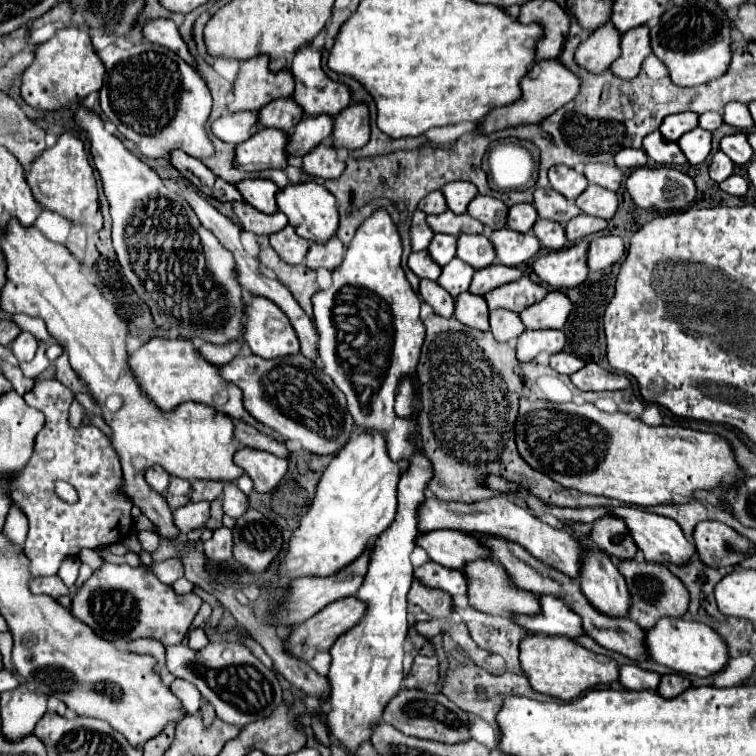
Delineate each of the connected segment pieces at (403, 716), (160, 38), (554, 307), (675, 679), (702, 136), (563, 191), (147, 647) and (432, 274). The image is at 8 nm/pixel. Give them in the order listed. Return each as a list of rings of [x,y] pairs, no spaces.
[[[400,689],[398,695],[388,701],[382,713],[382,721],[394,725],[398,731],[420,737],[420,739],[432,739],[432,741],[442,741],[442,743],[466,741],[470,737],[466,719],[468,719],[468,713],[462,711],[452,701],[448,701],[442,693],[430,695],[420,689]]]
[[[150,19],[148,23],[144,23],[142,27],[142,35],[146,41],[150,43],[158,43],[158,45],[164,45],[168,47],[170,51],[174,51],[176,55],[180,55],[186,63],[194,65],[194,57],[190,55],[186,43],[182,41],[180,33],[178,33],[178,27],[174,25],[172,19]]]
[[[550,291],[542,301],[520,313],[526,329],[562,329],[572,311],[570,299],[560,291]]]
[[[670,673],[670,675],[662,675],[660,685],[658,685],[658,693],[662,693],[662,697],[674,699],[678,697],[682,691],[686,691],[690,687],[690,681],[678,673]]]
[[[696,127],[696,129],[688,131],[688,133],[684,133],[684,137],[680,141],[676,141],[676,143],[682,149],[682,153],[686,155],[688,163],[690,165],[698,165],[710,153],[710,139],[712,139],[710,133],[706,133],[704,129]]]
[[[556,165],[548,171],[548,179],[554,191],[558,191],[560,195],[564,195],[566,199],[576,199],[586,187],[588,181],[582,173],[576,173],[574,169],[566,167],[566,165]]]
[[[136,639],[136,641],[130,641],[128,651],[152,655],[158,661],[158,669],[164,667],[164,645],[160,641],[154,641],[154,639]]]
[[[428,251],[412,253],[410,259],[408,259],[408,267],[410,267],[412,273],[416,273],[420,279],[436,281],[436,277],[440,275],[440,267],[432,261],[432,257],[428,255]]]

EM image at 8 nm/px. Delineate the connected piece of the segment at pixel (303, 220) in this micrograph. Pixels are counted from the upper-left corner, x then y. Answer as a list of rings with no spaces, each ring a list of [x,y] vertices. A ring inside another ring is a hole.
[[[306,183],[306,185],[288,185],[278,191],[278,209],[288,217],[288,223],[296,229],[296,233],[314,243],[326,243],[336,235],[338,229],[338,207],[332,193],[326,193],[322,185]]]

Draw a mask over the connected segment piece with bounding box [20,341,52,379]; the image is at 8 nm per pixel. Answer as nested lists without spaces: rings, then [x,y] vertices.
[[[40,341],[40,343],[38,343],[36,357],[34,357],[32,361],[20,365],[20,369],[22,369],[22,373],[24,373],[26,377],[32,377],[32,379],[34,379],[34,377],[40,377],[40,375],[52,365],[52,361],[48,361],[48,357],[44,355],[44,351],[46,351],[46,345]]]

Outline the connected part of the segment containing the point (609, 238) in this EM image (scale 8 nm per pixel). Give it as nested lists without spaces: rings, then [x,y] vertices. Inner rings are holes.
[[[606,235],[606,237],[594,237],[590,241],[590,249],[586,255],[586,265],[590,271],[606,269],[624,255],[624,241],[618,235]]]

